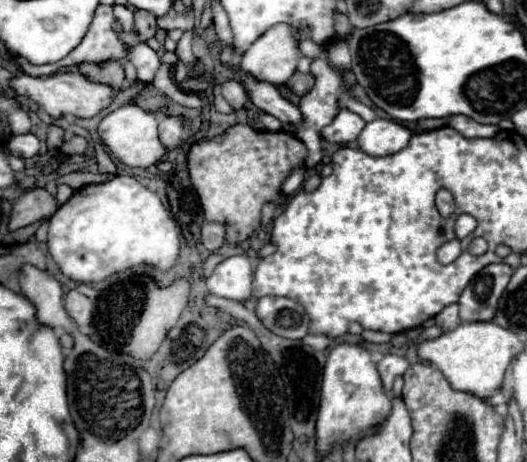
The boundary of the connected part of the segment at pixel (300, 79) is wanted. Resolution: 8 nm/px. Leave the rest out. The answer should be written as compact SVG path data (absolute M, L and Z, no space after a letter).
M295 73L291 79L289 79L289 83L287 83L287 87L295 93L295 95L305 95L311 87L313 87L313 75L305 75L305 73Z

